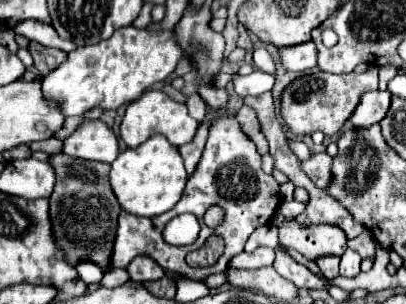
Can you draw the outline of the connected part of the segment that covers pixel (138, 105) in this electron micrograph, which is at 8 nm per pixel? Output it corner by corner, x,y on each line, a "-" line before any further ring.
151,88
139,100
135,100
127,106
127,112
121,122
121,138
127,142
127,146
135,148
135,146
143,144
147,138
151,138
153,134
163,134
163,136
167,136
167,140
171,144
181,146
181,144
187,144
193,140
197,128
199,128
199,122
189,116
185,104
179,104
179,102
171,100
165,92

